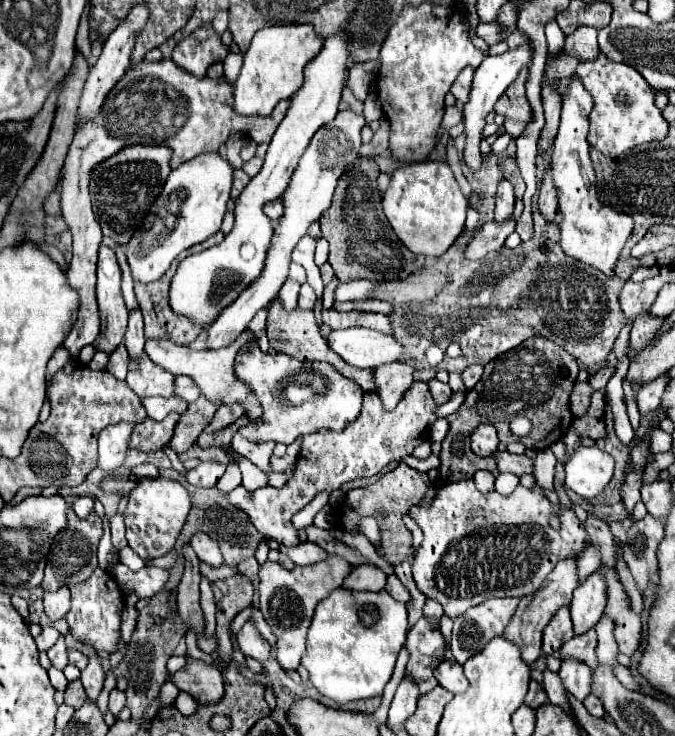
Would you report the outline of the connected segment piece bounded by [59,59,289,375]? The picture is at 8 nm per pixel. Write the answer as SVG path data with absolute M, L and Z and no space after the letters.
M163 59L159 63L141 61L135 69L129 69L123 75L123 79L109 93L99 117L89 121L75 133L63 167L65 175L61 177L59 183L59 193L63 195L61 213L67 227L73 233L73 259L67 271L67 283L79 293L77 321L73 323L69 335L63 341L63 347L71 355L69 363L63 367L65 373L69 375L73 373L79 359L79 351L85 345L91 345L99 335L95 265L103 235L91 211L89 199L91 169L103 159L121 151L125 145L137 143L167 145L173 151L173 159L169 161L171 169L201 153L217 153L221 149L221 143L225 143L231 133L241 133L243 137L255 143L269 143L287 109L289 101L281 101L267 117L241 117L239 113L233 111L233 83L229 83L225 77L197 79L195 75L181 71L181 67L177 67L171 59Z

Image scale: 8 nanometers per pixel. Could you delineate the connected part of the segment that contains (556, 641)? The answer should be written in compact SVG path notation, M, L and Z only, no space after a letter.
M561 607L557 615L551 619L551 623L543 631L543 653L553 655L559 651L559 647L573 637L573 623L569 617L569 609Z

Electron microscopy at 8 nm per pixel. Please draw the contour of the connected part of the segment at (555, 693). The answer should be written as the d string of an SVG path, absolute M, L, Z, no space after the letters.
M549 669L543 671L543 689L545 689L545 693L547 693L547 697L549 697L549 701L553 705L561 707L563 711L567 711L573 717L573 711L569 711L567 691L565 691L565 687L563 687L563 683L561 683L561 679L559 679L557 673L553 673Z

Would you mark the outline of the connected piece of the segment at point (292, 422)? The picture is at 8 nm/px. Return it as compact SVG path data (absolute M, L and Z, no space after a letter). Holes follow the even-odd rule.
M247 345L241 347L237 359L235 359L235 373L239 375L239 379L247 381L251 385L251 389L255 391L255 395L259 397L259 401L263 403L263 417L259 423L249 423L247 427L239 429L239 433L243 437L247 437L249 441L277 441L277 443L293 443L293 439L297 439L299 435L309 435L309 433L317 433L319 429L335 429L341 431L347 423L351 423L359 411L361 411L361 401L363 401L363 391L357 383L353 383L353 379L345 379L345 375L341 375L335 367L329 367L329 363L309 363L309 373L305 373L307 367L293 359L291 355L285 353L263 353L259 349L259 345ZM315 373L323 375L327 387L323 393L315 395L311 401L301 403L301 405L289 405L283 397L283 387L281 383L287 377L293 377L293 383L299 385L309 385L315 379Z

